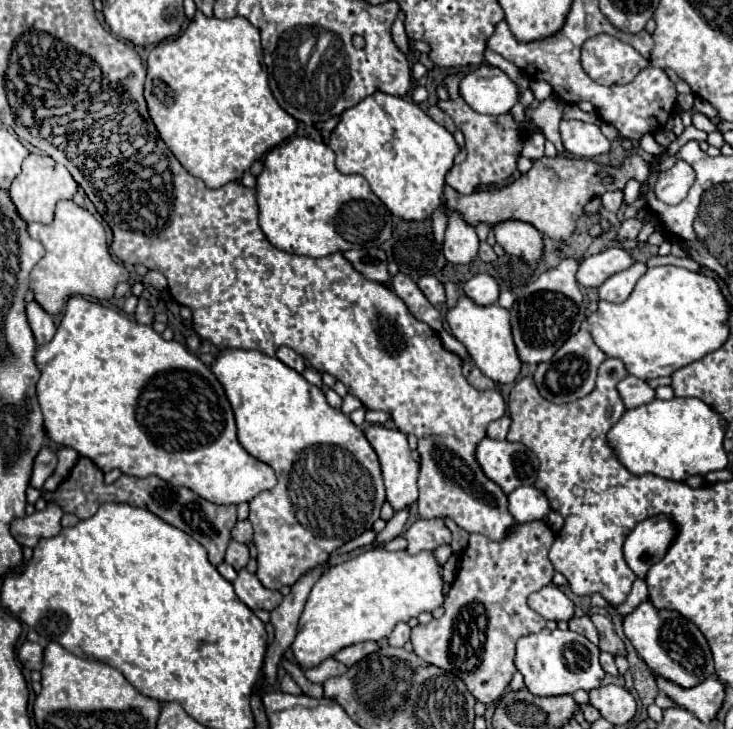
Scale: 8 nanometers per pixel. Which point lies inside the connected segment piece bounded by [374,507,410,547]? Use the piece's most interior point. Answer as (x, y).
(395, 526)

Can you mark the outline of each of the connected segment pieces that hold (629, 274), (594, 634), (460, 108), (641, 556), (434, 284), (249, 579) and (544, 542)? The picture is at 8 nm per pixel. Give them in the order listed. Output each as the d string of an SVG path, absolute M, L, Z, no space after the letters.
M632 263L632 267L614 273L612 277L608 277L600 287L598 287L598 295L604 301L610 303L622 303L628 299L628 295L632 293L636 281L646 273L646 265L644 263Z
M584 615L584 617L572 617L572 619L568 621L568 627L570 627L574 633L580 633L580 635L588 637L592 643L598 643L598 631L596 631L596 627L594 627L594 623L590 621L588 615Z
M460 73L458 75L450 75L446 79L448 85L448 93L450 93L450 101L438 101L438 107L444 109L456 123L456 127L464 133L466 139L466 151L468 157L464 163L452 167L446 175L446 183L450 187L454 187L458 193L462 195L470 195L472 189L476 189L478 185L494 185L500 183L504 179L508 179L514 171L516 171L516 155L522 151L522 143L524 143L524 133L520 131L520 127L516 125L516 121L512 119L510 113L504 115L482 115L476 113L474 109L470 109L464 99L458 93L458 81L460 81Z
M654 515L640 521L624 543L624 557L630 569L644 579L648 569L664 559L676 533L676 523L672 523L666 515Z
M432 275L420 277L418 287L420 287L420 291L426 295L426 299L428 299L432 305L438 305L438 303L444 303L444 301L446 301L444 287L442 287L442 283L440 283L436 277L432 277Z
M240 569L238 571L238 577L236 581L232 583L234 585L234 591L236 595L252 609L252 611L258 611L258 609L266 609L266 611L272 611L280 605L282 601L282 593L280 591L270 591L266 589L258 577L254 573L248 573L246 569Z
M544 521L514 523L502 541L472 533L444 601L444 615L426 625L418 623L412 629L414 653L426 663L458 675L484 705L498 701L516 671L516 641L546 627L546 619L532 611L526 599L530 593L552 583L554 567L548 551L554 539L556 535Z

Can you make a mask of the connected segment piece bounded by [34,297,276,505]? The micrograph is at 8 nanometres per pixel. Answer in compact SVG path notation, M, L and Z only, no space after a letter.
M70 297L66 303L66 311L64 317L58 325L58 331L54 335L54 339L46 345L40 345L36 349L34 355L36 367L40 371L40 379L36 383L36 393L38 393L38 405L40 411L44 415L44 431L46 435L64 447L72 447L76 449L82 457L92 459L104 473L110 469L120 469L126 475L132 477L148 477L148 475L158 475L160 479L172 483L172 485L182 485L188 487L190 491L194 491L196 495L200 495L202 499L210 501L210 503L218 503L218 505L226 505L226 503L244 503L244 501L252 501L258 493L268 491L276 485L276 475L274 469L262 461L258 461L256 457L252 457L240 443L236 437L236 423L234 423L234 415L232 415L232 407L226 399L226 393L222 389L222 385L218 383L216 375L210 371L208 365L204 365L198 357L190 355L186 351L184 345L176 343L176 341L164 341L150 325L140 325L136 321L130 321L124 313L118 313L114 309L108 309L100 303L88 301L84 297Z

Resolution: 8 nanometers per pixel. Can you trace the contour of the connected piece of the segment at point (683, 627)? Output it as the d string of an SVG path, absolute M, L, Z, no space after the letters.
M644 601L636 607L636 611L632 611L632 615L624 615L624 635L644 663L664 679L682 687L694 687L704 679L714 677L714 661L704 635L692 621L676 611L656 609L650 601Z

